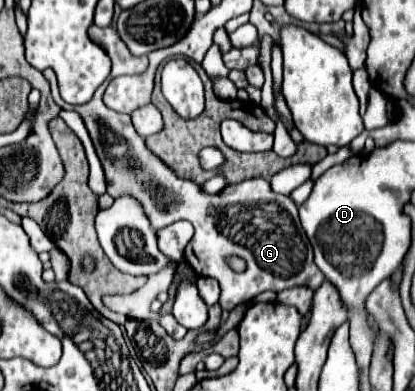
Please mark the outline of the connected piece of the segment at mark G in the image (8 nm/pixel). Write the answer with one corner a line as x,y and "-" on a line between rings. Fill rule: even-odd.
48,68
44,70
44,77
50,81
54,101
62,109
74,109
84,117
84,123
92,135
94,147
106,171
108,193
112,197
120,197
122,193
136,197
142,203
154,229
162,229
178,219
186,219
194,225
194,237
188,243
186,261
196,271
196,275
214,277
220,283
222,309
232,311
236,305
248,303
264,291
278,293
298,285
310,289
322,285
324,275
314,263
312,245
300,225
296,203
288,195
272,191
268,179
252,177
238,185
226,185
216,195
206,195
202,193
200,185
178,179
170,167
166,167
152,151
148,151
144,139
134,131
132,119
128,115
110,115
110,109
102,103
106,87
100,87
94,93
94,99
84,105
68,105
58,93
55,72
-
114,143
126,143
124,157
112,157
-
232,255
246,261
246,271
238,273
228,265
226,259

